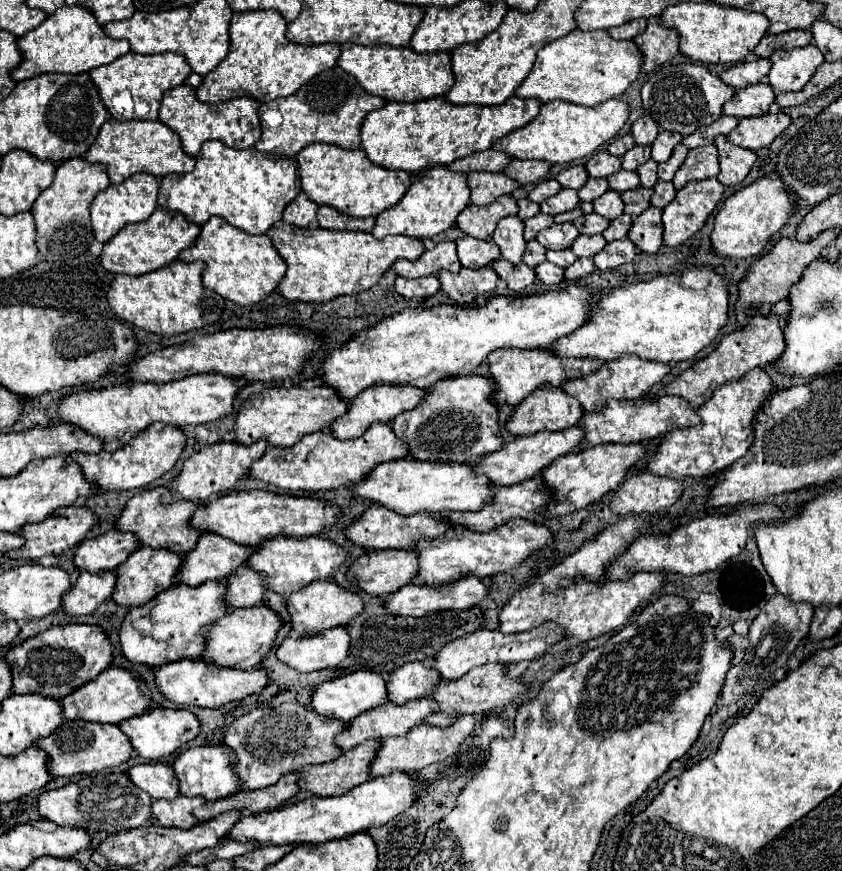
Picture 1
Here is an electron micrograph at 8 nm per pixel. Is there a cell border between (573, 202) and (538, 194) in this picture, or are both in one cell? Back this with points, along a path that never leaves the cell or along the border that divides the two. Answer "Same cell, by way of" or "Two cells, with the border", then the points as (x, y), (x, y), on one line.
Two cells, with the border (540, 205), (541, 202), (548, 200), (551, 196), (554, 196), (555, 194), (557, 194), (557, 192), (560, 192), (562, 189)

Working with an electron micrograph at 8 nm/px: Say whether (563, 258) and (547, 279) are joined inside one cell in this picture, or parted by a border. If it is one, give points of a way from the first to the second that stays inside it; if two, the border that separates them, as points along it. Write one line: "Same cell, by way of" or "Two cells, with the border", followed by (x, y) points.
Two cells, with the border (546, 261), (552, 262), (553, 264), (561, 266), (561, 268), (564, 269)

